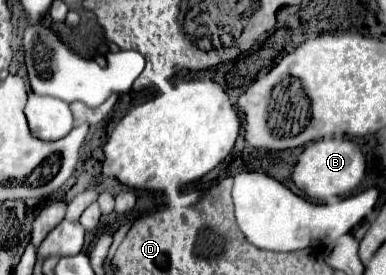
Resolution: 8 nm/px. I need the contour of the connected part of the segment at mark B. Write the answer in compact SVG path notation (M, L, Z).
M328 138L312 142L310 146L304 148L292 172L292 180L308 198L326 200L352 192L364 180L364 170L366 170L366 158L356 142L348 138Z

